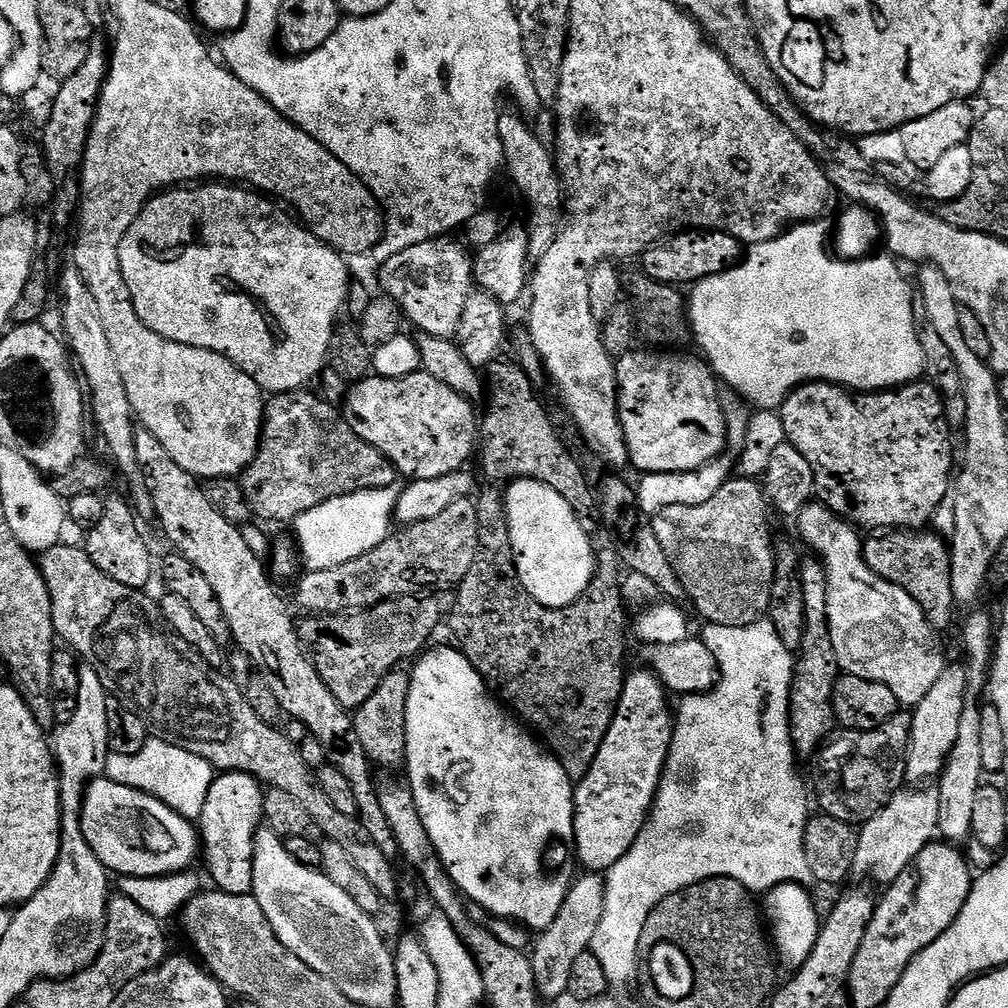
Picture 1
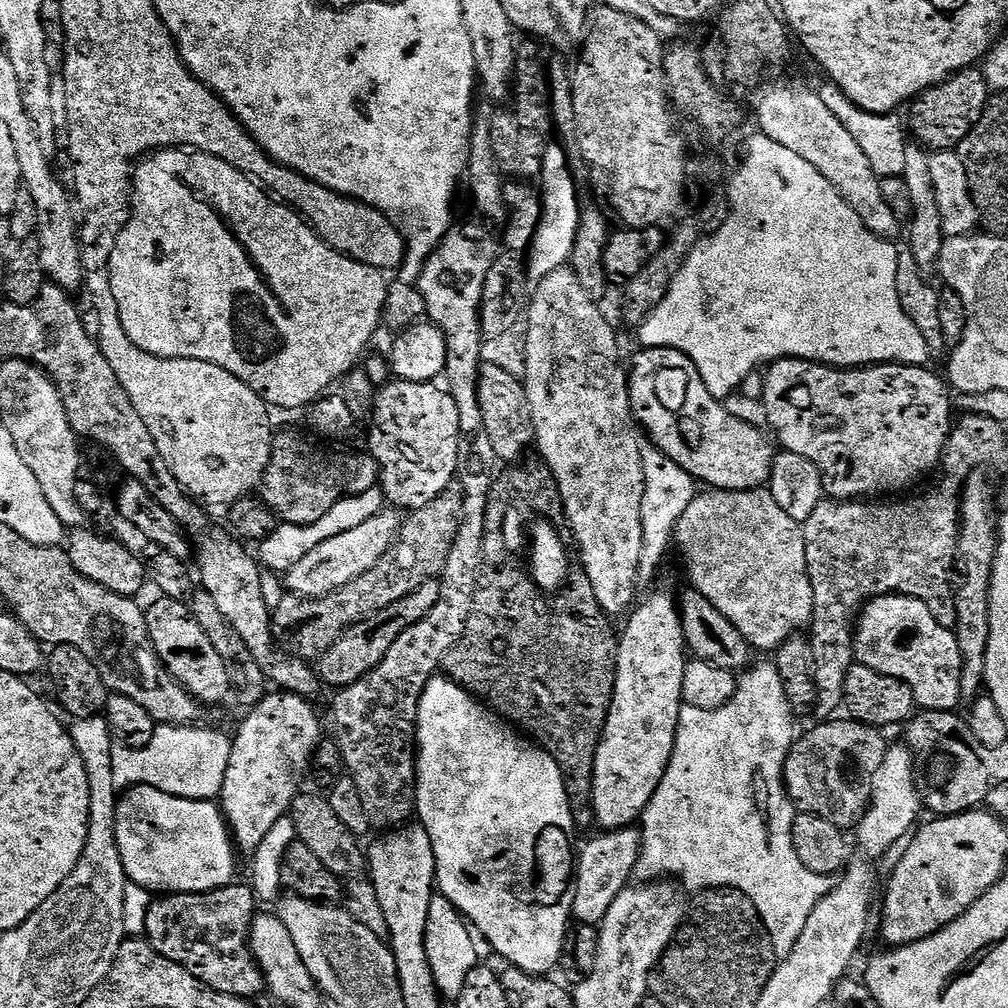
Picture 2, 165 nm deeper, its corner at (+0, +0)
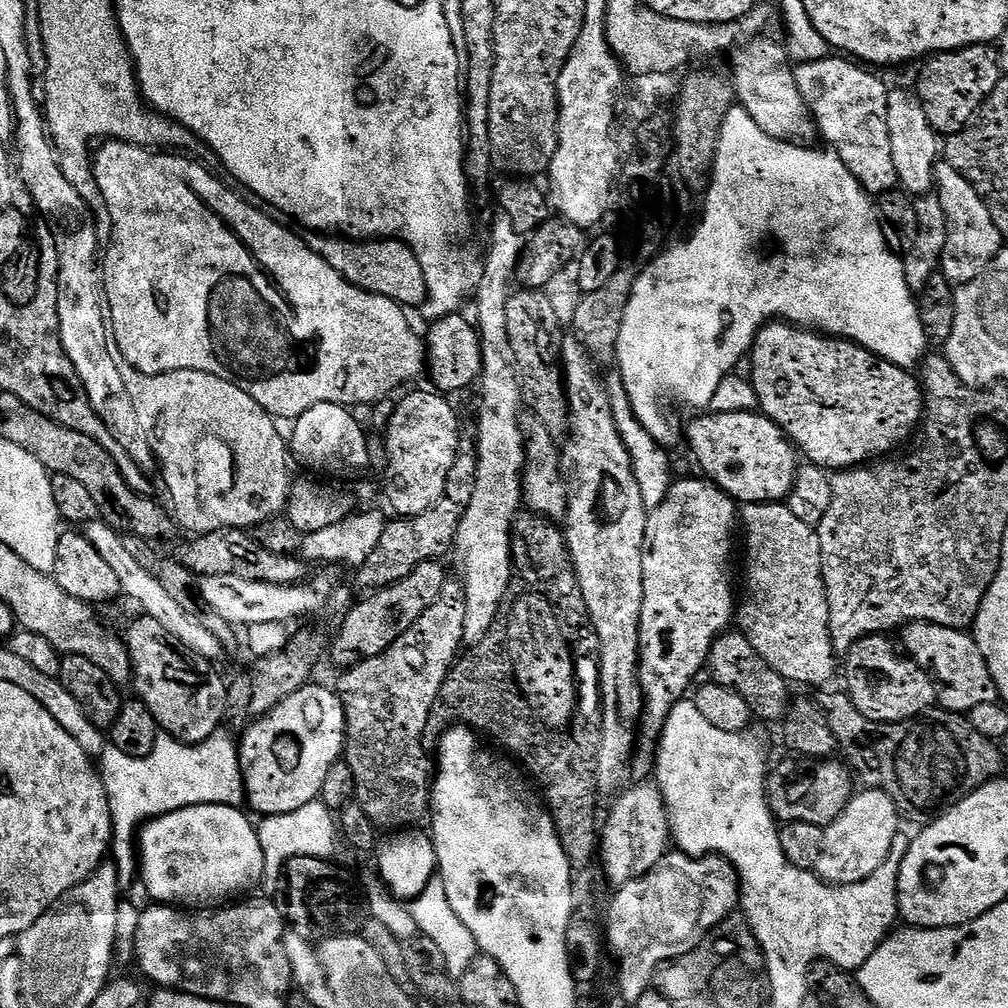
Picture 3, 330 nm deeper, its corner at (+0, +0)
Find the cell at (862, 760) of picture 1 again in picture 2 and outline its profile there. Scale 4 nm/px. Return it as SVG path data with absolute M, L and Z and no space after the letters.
M851 718L840 719L825 719L809 736L793 743L784 763L784 788L797 813L818 814L834 826L852 830L868 812L874 774L878 774L890 744L884 741L881 729Z

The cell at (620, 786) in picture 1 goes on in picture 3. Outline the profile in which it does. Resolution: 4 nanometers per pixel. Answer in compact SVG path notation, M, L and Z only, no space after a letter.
M699 478L700 480L680 480L677 479L673 483L672 488L668 491L667 498L657 506L651 509L646 522L646 538L644 539L644 557L642 558L642 586L644 593L642 594L642 614L640 615L640 688L644 691L644 715L642 717L642 736L638 747L635 749L630 765L630 772L636 778L648 778L654 772L654 744L659 741L660 733L664 730L664 723L670 714L672 707L678 701L685 699L689 695L690 689L693 687L692 679L699 674L708 663L708 655L714 646L716 639L723 633L729 631L730 625L734 620L734 613L738 607L737 597L732 597L732 580L728 577L728 559L732 556L732 535L738 532L738 504L733 500L727 492L722 491L717 484L713 484L707 478Z

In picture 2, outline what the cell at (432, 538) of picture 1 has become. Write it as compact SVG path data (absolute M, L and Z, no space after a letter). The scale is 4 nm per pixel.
M454 482L445 492L438 494L438 498L434 502L409 511L406 519L401 523L392 547L388 549L388 553L370 570L366 570L366 574L354 578L354 582L334 590L329 596L320 596L316 600L309 600L306 596L281 595L271 609L272 627L279 643L281 645L288 644L284 645L287 651L298 657L299 660L319 661L320 657L330 650L330 646L334 646L334 642L338 642L338 638L342 638L342 634L346 630L350 630L363 620L379 617L382 610L394 606L394 602L398 602L402 598L406 598L406 594L418 590L418 586L422 586L422 582L437 579L450 558L450 546L454 546L454 538L458 534L458 526L460 525L463 501L464 495L459 483Z

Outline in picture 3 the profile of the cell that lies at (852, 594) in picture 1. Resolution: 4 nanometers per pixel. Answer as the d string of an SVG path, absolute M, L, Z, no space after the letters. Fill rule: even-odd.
M913 620L912 623L903 625L903 632L903 651L915 664L925 668L943 685L938 692L938 704L945 712L970 714L974 706L1000 700L1000 691L997 690L994 678L986 666L986 658L982 658L982 650L978 650L975 635L925 620ZM943 683L948 688L944 688Z

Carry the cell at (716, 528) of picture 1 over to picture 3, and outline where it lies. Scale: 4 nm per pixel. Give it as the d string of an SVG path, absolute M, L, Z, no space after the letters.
M784 502L745 504L739 509L738 520L742 525L742 536L744 532L744 548L748 551L748 561L744 564L744 597L739 597L734 613L739 631L784 680L793 685L826 683L835 672L837 675L838 653L830 634L830 606L826 602L822 546L816 529L801 522Z

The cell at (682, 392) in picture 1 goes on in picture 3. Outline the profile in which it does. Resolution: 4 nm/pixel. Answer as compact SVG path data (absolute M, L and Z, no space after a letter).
M759 411L754 412L712 412L700 414L697 420L688 424L688 444L700 463L705 477L727 492L733 500L741 505L766 504L769 502L787 501L790 490L794 486L798 467L798 452L788 435L767 416Z

